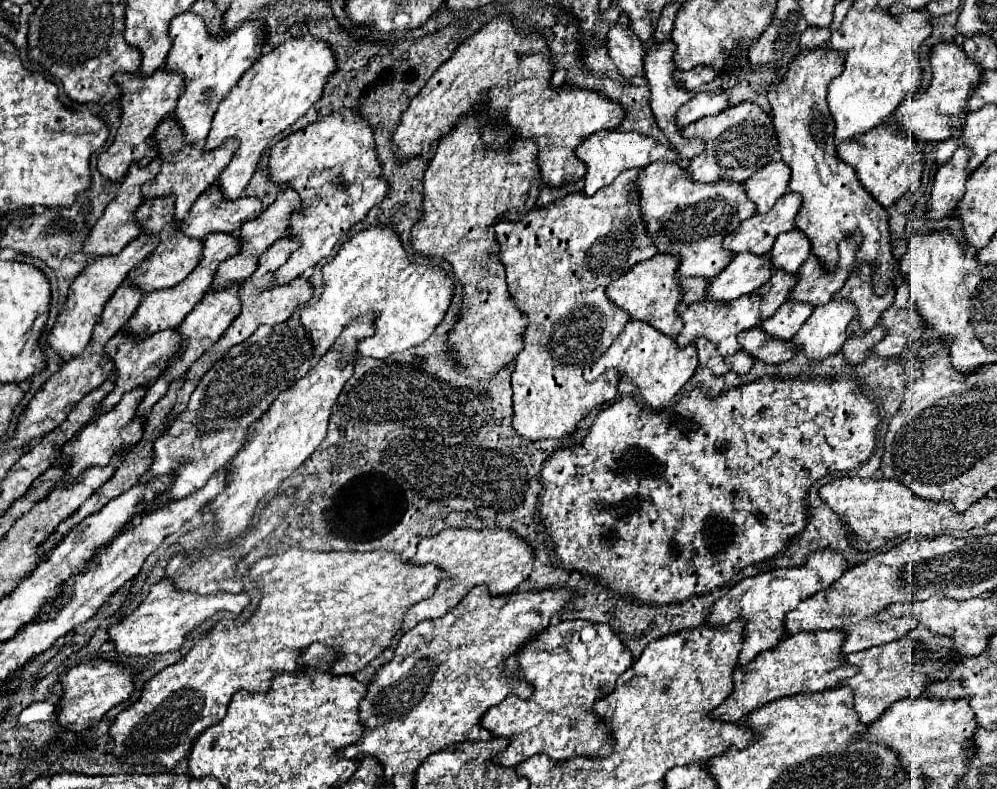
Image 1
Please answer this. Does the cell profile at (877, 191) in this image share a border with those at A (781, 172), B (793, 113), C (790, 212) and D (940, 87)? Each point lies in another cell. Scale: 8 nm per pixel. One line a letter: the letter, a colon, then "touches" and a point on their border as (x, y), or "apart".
A: apart
B: touches (859, 180)
C: apart
D: touches (900, 132)

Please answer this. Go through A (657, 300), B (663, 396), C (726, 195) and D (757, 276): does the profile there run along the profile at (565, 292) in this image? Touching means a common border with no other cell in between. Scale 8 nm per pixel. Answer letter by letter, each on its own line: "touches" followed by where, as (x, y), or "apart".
A: touches (619, 277)
B: touches (600, 356)
C: touches (640, 214)
D: apart

